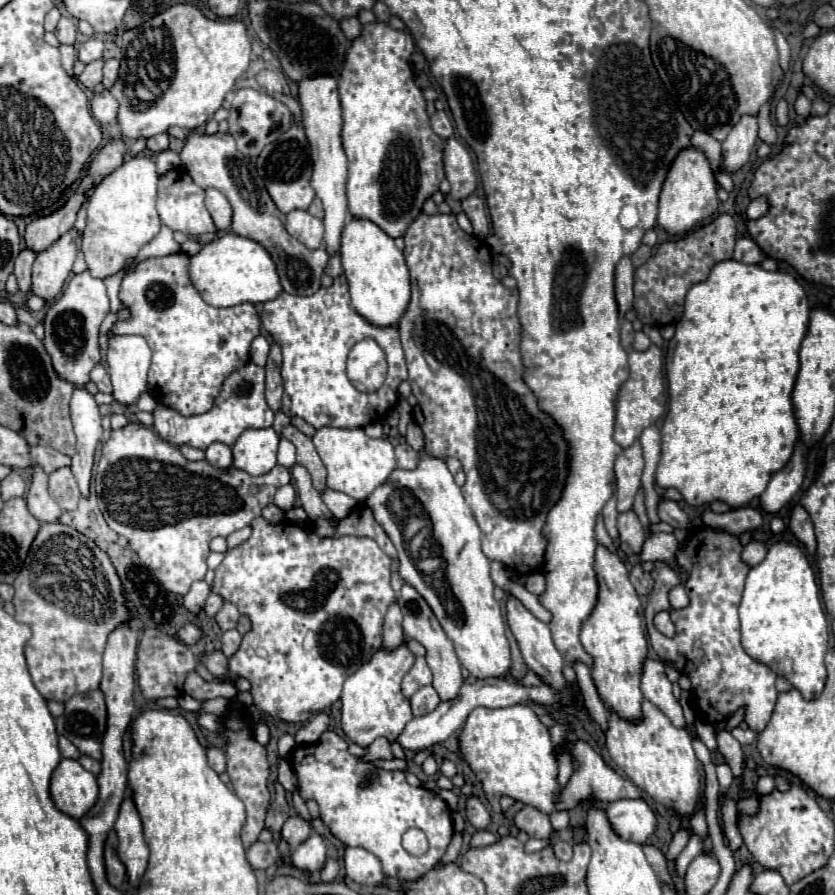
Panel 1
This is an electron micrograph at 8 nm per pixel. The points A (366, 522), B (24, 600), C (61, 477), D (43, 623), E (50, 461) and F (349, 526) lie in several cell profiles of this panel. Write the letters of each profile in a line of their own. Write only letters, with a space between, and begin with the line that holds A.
A F
B D
C
E

